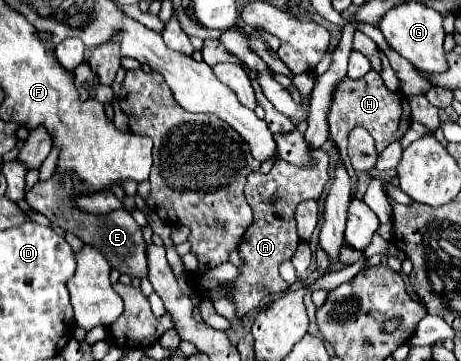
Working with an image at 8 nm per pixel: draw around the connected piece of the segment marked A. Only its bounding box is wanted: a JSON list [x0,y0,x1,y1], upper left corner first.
[231,149,329,317]

